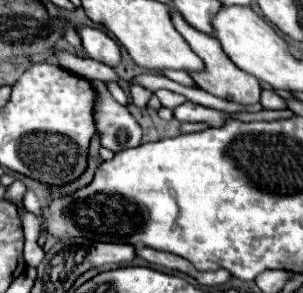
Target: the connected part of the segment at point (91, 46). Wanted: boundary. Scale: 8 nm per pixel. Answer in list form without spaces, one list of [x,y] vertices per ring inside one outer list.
[[[82,27],[78,35],[82,37],[82,47],[90,59],[104,63],[108,67],[116,67],[122,61],[118,43],[104,31],[94,29],[94,27]]]

